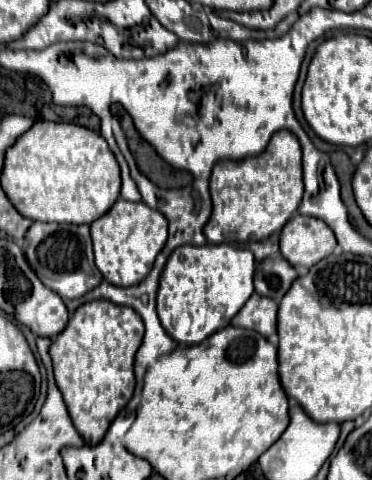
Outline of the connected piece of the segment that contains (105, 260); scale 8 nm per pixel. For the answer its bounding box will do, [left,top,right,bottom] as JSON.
[91,200,167,288]

